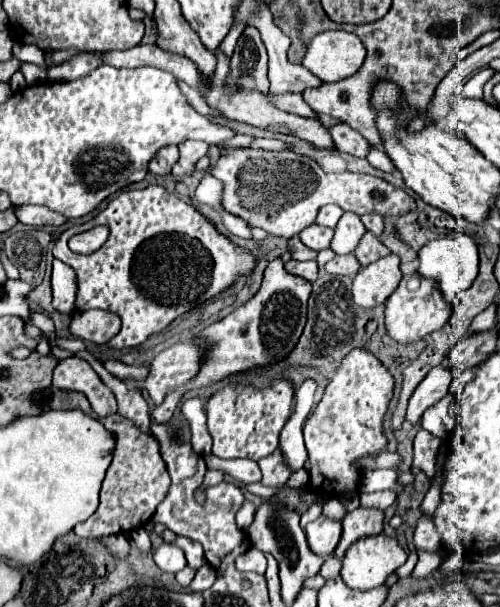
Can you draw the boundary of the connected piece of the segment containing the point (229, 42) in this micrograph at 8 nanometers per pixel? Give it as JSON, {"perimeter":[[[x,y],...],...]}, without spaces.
{"perimeter":[[[241,21],[236,28],[230,30],[220,44],[219,49],[229,58],[232,57],[237,41],[248,25],[247,21]]]}

